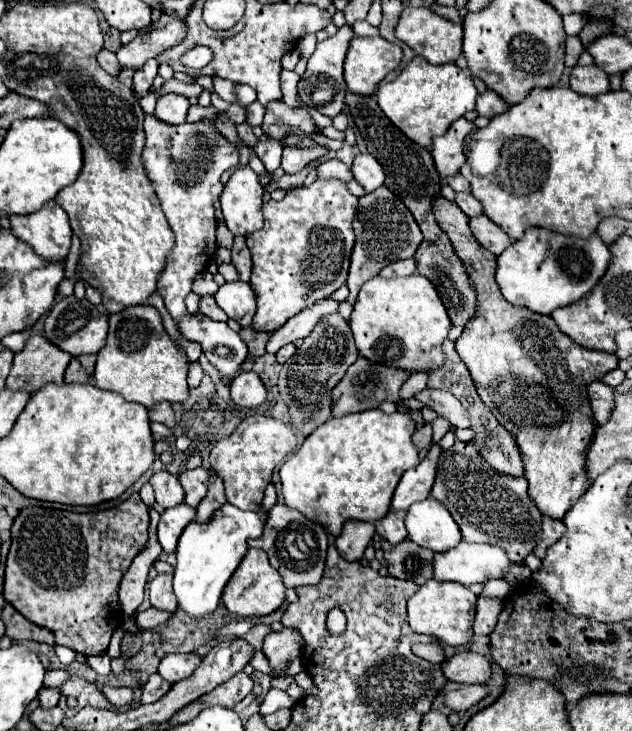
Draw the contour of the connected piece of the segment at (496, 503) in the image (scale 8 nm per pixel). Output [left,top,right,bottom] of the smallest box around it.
[432,440,544,564]

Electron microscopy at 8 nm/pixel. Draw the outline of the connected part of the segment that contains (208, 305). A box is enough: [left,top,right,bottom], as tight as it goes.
[200,296,228,322]

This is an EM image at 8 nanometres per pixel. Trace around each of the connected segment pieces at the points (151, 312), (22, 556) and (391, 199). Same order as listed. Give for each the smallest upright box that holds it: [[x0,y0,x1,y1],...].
[[94,306,188,408],[4,492,148,656],[346,186,422,305]]

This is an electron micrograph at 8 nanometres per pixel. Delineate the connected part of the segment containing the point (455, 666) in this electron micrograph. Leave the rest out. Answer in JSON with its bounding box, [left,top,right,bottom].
[442,652,490,684]

